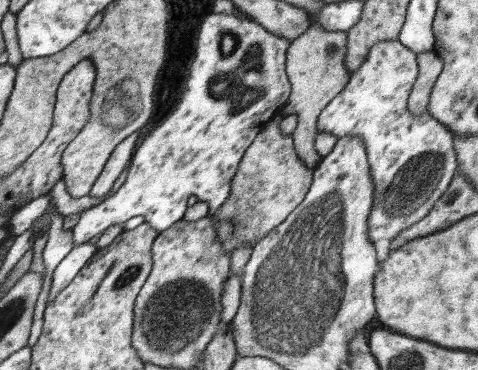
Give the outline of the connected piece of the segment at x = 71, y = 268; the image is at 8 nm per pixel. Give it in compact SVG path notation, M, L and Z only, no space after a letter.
M89 241L80 245L74 245L68 256L63 258L63 261L55 268L55 272L53 272L47 303L51 303L57 297L59 291L71 283L71 279L75 278L75 275L93 257L97 249L98 246L96 243Z

